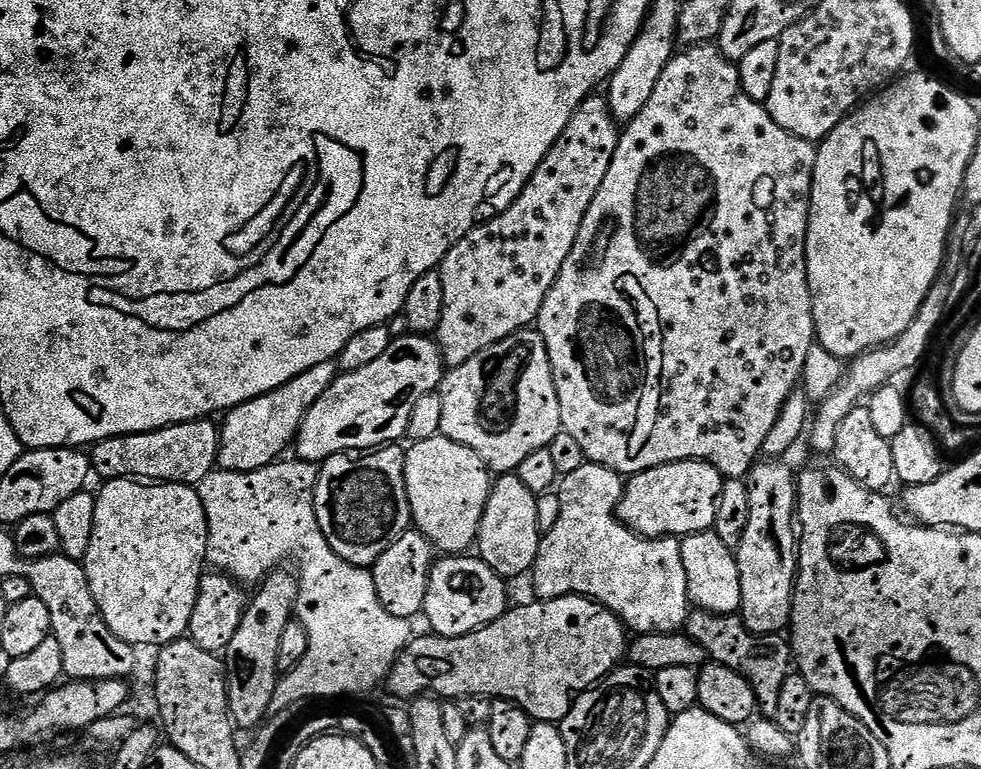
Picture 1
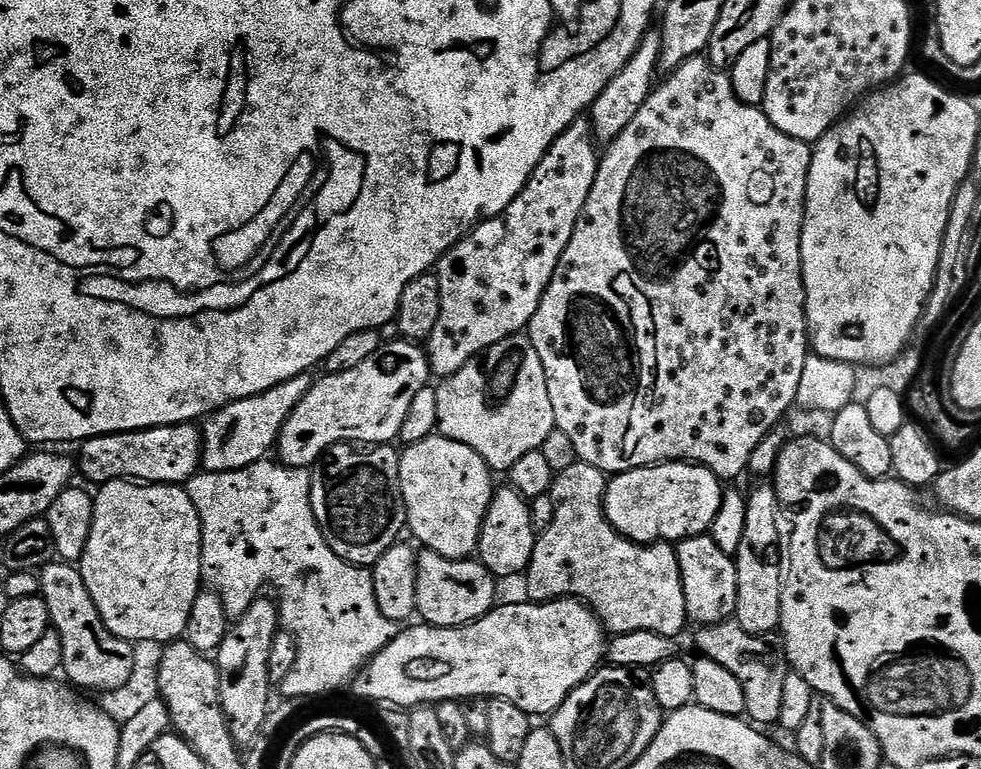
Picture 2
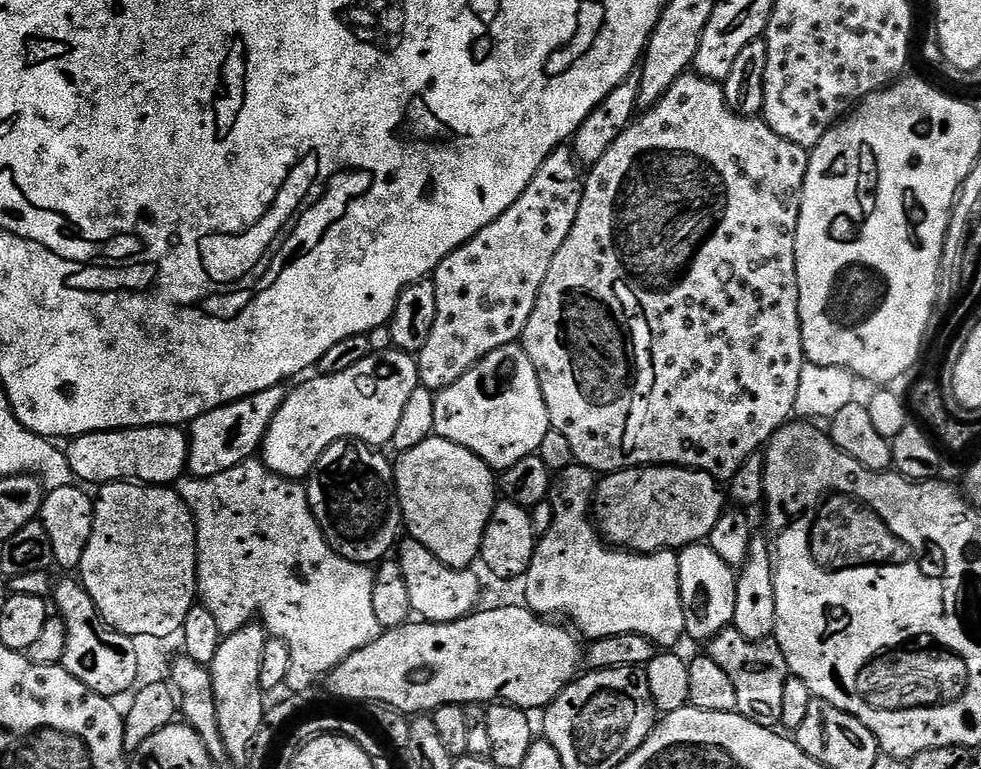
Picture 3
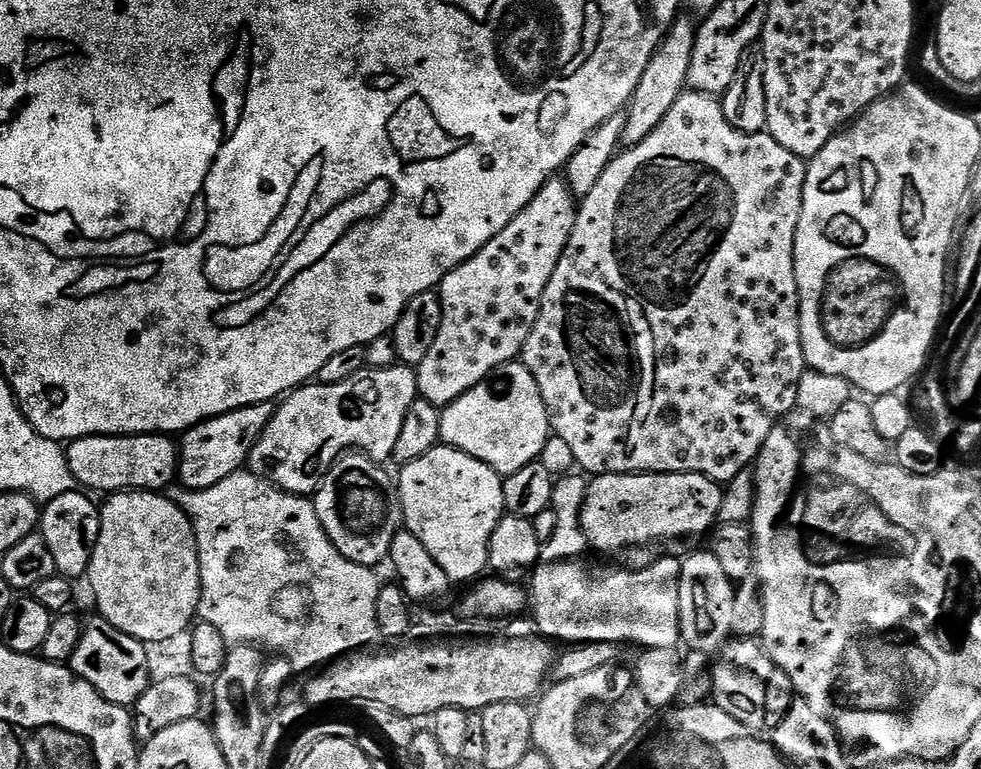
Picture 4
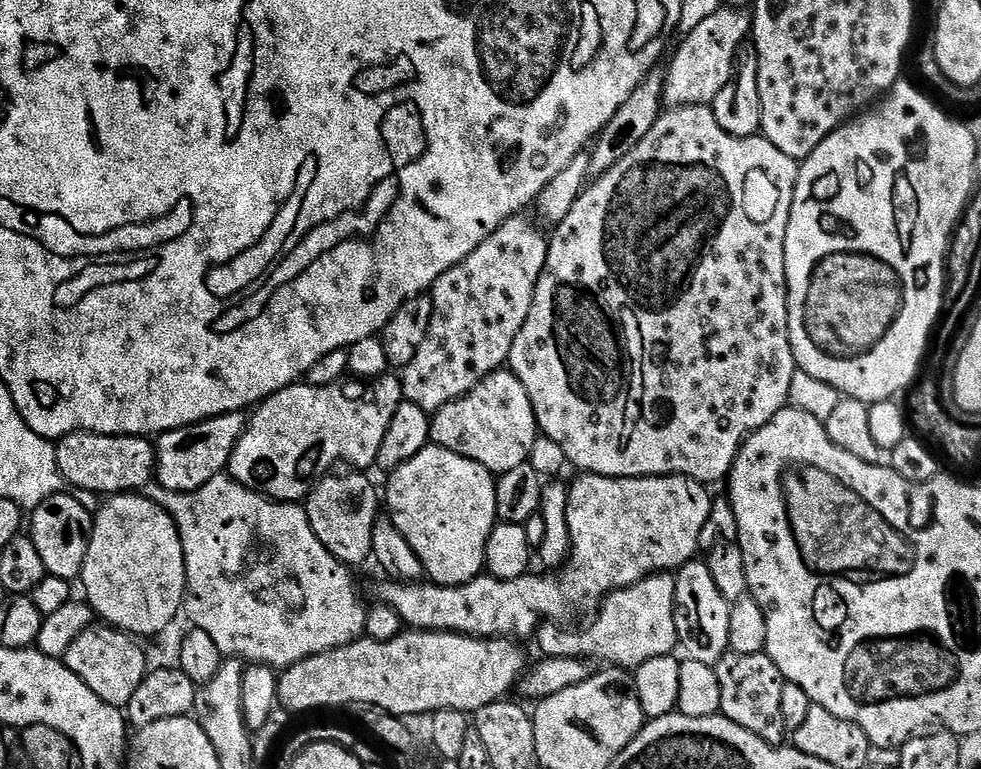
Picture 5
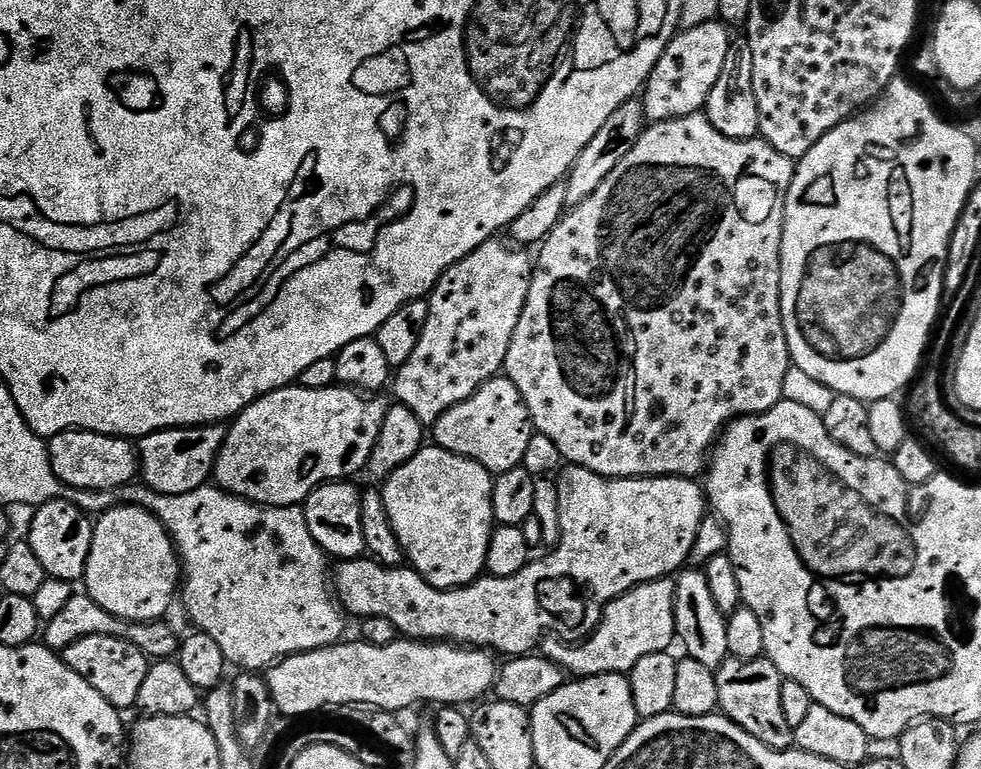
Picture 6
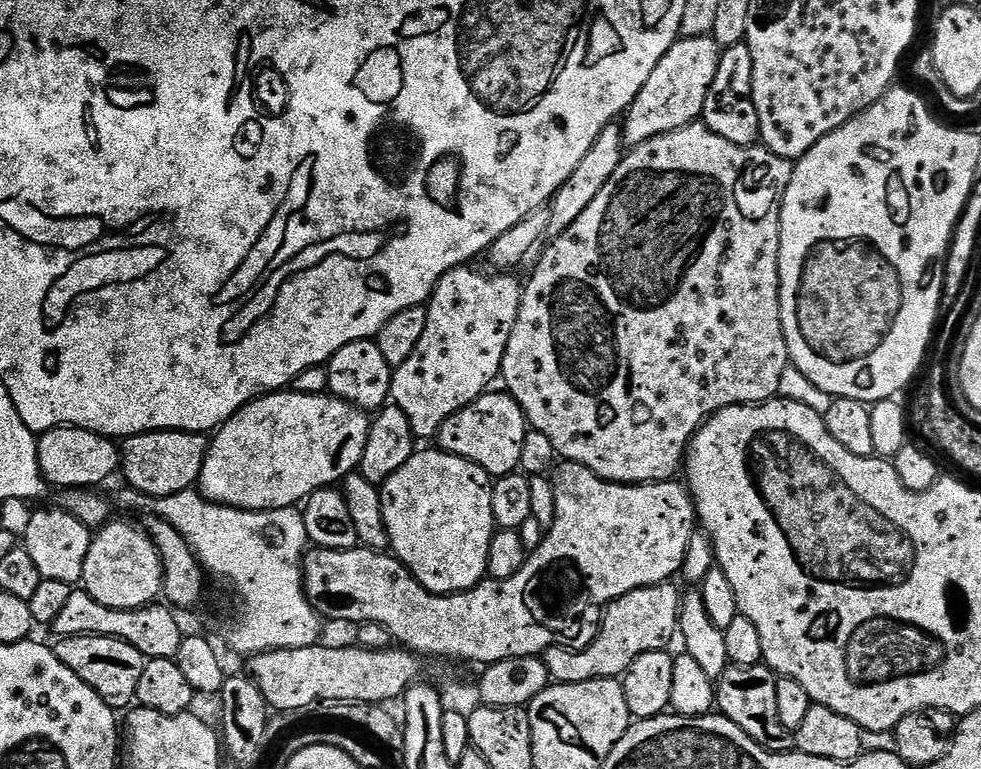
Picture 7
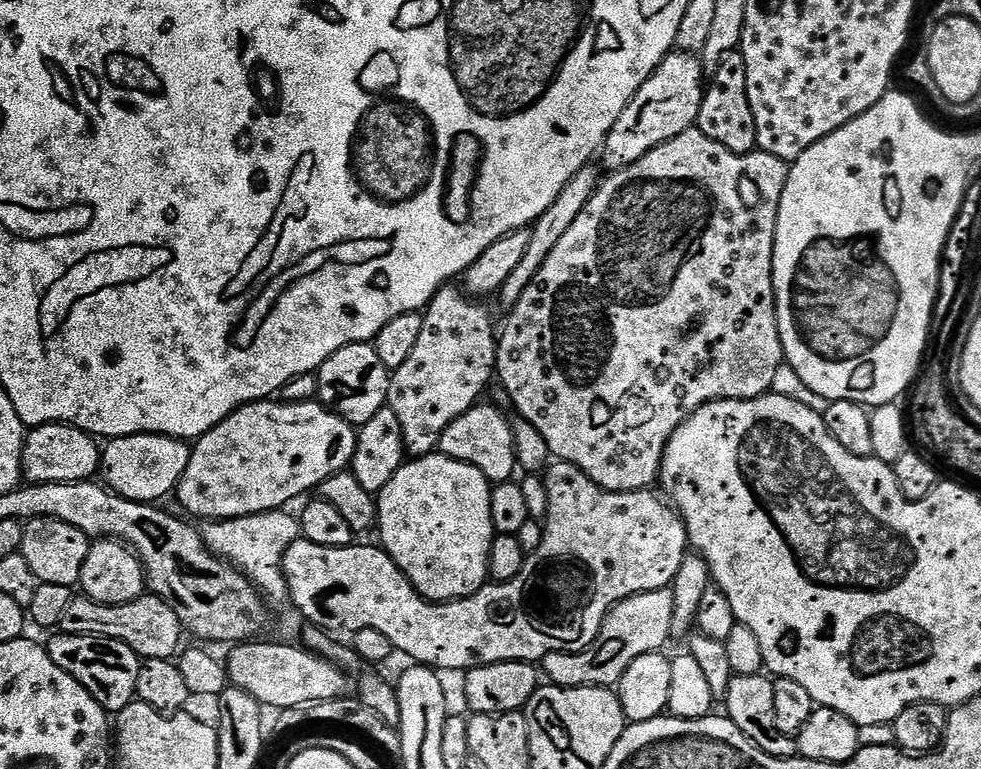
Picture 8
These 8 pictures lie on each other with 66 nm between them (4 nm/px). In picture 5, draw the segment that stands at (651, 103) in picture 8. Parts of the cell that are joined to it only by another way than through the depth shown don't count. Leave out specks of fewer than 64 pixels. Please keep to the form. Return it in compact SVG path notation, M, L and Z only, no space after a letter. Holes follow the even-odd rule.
M720 7L700 25L694 26L676 48L664 72L664 101L668 106L682 104L711 105L712 99L730 82L734 58L741 44L749 39L752 30L751 11L743 8Z

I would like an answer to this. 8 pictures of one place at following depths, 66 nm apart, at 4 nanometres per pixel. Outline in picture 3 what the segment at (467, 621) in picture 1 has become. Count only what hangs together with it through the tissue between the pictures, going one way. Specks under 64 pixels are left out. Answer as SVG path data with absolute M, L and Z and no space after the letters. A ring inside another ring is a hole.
M404 538L398 544L398 563L402 578L406 578L406 590L410 590L410 606L421 621L429 624L449 624L470 616L477 611L480 600L480 580L475 571L451 568L446 562L438 562L422 542Z

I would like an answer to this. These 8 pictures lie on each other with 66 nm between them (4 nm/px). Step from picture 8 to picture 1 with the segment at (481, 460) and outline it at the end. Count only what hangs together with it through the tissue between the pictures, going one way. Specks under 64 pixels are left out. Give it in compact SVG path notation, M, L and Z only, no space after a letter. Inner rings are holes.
M536 330L510 334L458 367L448 368L438 391L442 398L440 435L474 450L496 474L515 473L529 454L546 448L562 430L550 358Z

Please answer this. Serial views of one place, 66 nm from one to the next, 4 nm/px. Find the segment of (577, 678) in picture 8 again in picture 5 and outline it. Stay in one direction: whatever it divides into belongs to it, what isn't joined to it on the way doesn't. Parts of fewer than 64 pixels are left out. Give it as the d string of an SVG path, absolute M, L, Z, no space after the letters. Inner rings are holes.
M671 571L658 572L653 575L647 576L644 580L639 580L638 583L632 584L628 588L618 588L615 592L605 596L603 604L600 605L598 611L595 613L593 622L589 628L584 628L581 632L563 632L561 625L556 622L544 622L541 623L540 627L536 629L534 633L534 641L541 648L541 653L544 656L575 656L577 658L587 658L590 660L595 660L597 662L607 662L612 666L619 666L625 670L635 670L640 667L640 665L645 664L650 658L658 658L659 656L670 656L677 651L678 641L676 639L676 623L674 622L674 606L676 605L676 578Z

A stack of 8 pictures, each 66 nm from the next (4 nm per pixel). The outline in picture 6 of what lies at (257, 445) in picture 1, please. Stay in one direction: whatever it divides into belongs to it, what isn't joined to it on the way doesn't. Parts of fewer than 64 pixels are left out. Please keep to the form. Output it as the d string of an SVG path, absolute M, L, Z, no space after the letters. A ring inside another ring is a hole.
M217 422L186 428L163 428L143 437L138 444L143 483L162 494L190 494L190 490L205 487L213 479L225 431L225 425Z

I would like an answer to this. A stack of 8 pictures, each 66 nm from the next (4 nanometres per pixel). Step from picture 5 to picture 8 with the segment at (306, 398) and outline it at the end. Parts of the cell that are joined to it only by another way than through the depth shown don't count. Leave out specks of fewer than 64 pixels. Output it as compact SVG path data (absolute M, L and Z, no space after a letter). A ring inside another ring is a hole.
M269 398L244 404L191 447L190 462L178 485L180 504L192 515L204 516L207 521L233 520L239 516L287 509L291 500L307 497L311 488L312 491L319 489L326 478L345 471L351 465L357 433L351 421L315 399L289 404Z

